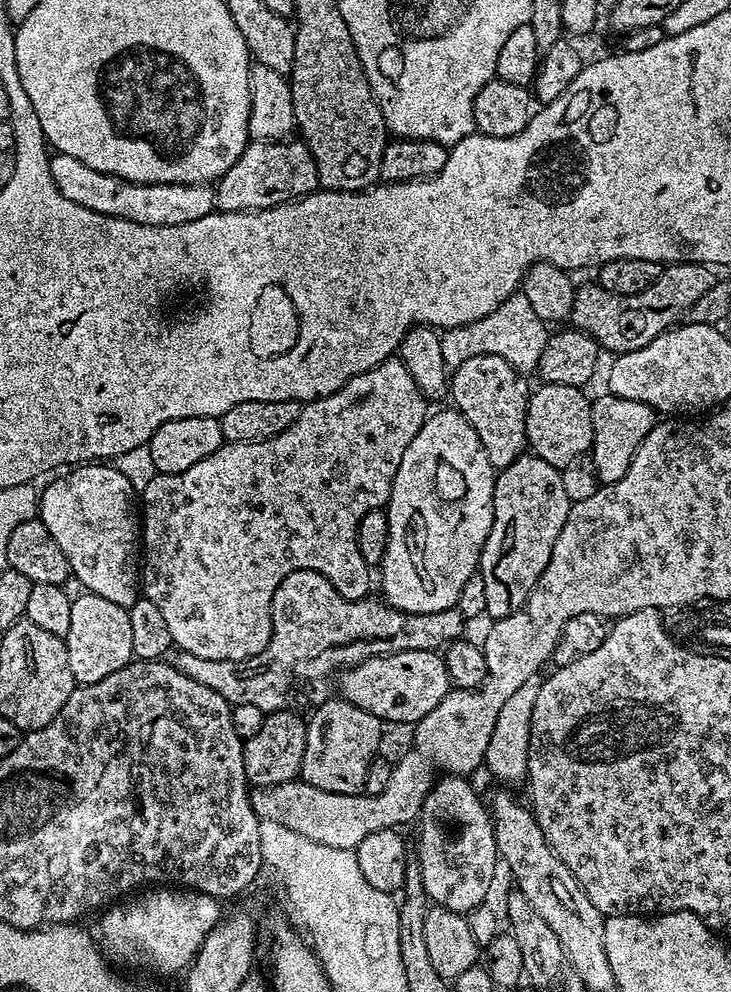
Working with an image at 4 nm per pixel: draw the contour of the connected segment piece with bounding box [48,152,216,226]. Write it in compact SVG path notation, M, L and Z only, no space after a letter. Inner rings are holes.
M56 152L49 159L48 165L58 190L62 190L62 194L66 194L70 202L78 202L78 206L86 206L86 210L94 210L110 218L122 218L126 222L138 222L142 226L182 226L186 222L198 222L198 218L206 218L216 208L216 194L208 184L135 184L94 170L86 166L86 162L78 162L78 158L70 158L70 154L61 152Z

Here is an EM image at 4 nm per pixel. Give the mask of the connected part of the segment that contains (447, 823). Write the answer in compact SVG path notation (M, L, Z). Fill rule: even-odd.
M445 775L433 783L416 822L418 857L422 882L429 901L437 908L467 914L489 899L492 879L496 876L498 853L495 830L487 803L480 801L470 780Z

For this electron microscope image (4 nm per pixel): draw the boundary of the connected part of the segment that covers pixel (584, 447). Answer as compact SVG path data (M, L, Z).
M541 383L540 389L528 397L526 410L526 438L531 455L550 462L550 466L561 470L587 457L592 451L594 422L592 421L592 400L584 397L584 388L554 386Z

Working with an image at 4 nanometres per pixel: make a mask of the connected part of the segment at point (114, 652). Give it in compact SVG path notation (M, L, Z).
M85 591L84 596L76 596L70 606L70 630L66 637L70 674L74 674L77 685L102 682L106 674L122 670L131 664L134 657L130 646L130 618L128 609L102 598L98 594Z

